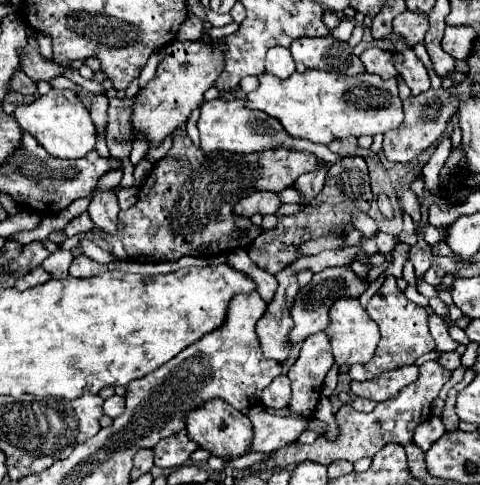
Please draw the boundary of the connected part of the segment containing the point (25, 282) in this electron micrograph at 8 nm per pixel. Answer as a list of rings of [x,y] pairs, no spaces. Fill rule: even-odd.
[[[38,267],[38,269],[34,269],[34,271],[30,271],[28,275],[24,275],[24,277],[20,277],[18,281],[16,281],[16,289],[18,291],[24,291],[24,289],[30,289],[30,287],[36,287],[36,285],[42,285],[44,281],[48,281],[50,279],[50,275],[42,269],[42,267]]]

